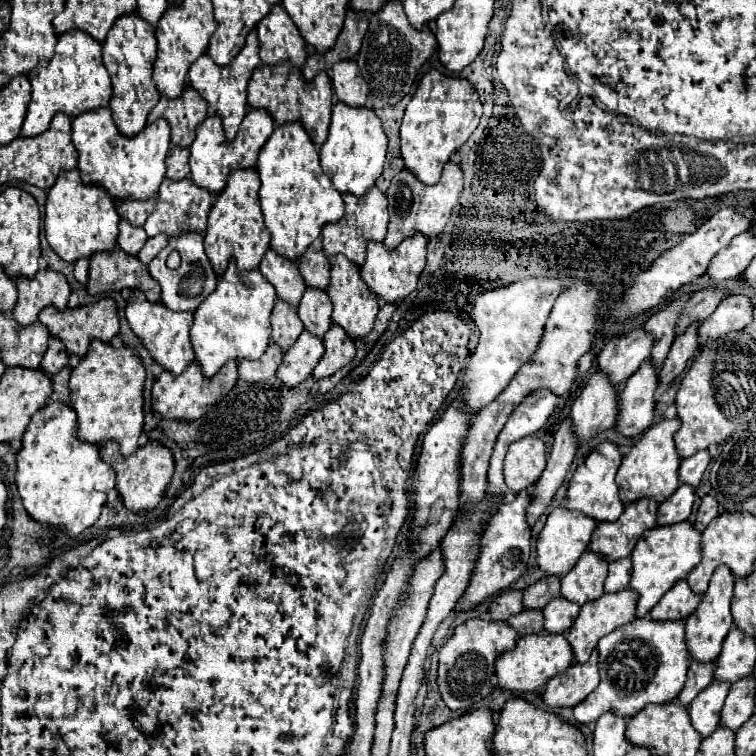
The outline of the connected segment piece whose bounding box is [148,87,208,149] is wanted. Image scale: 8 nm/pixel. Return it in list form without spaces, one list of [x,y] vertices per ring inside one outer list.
[[[186,87],[178,99],[160,97],[158,105],[148,115],[148,125],[160,117],[166,119],[172,129],[172,145],[186,149],[194,141],[196,127],[208,117],[208,105],[196,91],[192,91],[192,87]]]

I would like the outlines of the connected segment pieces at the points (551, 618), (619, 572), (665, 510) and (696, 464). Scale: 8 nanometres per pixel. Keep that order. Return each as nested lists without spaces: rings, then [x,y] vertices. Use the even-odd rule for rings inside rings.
[[[562,597],[554,599],[542,611],[544,613],[544,629],[552,635],[566,633],[570,629],[570,625],[574,623],[574,619],[578,617],[578,611],[580,611],[580,607],[576,607],[576,603],[568,603]]]
[[[618,559],[616,563],[608,565],[608,577],[604,581],[604,593],[616,593],[616,591],[624,591],[628,587],[628,579],[630,579],[630,559]]]
[[[680,485],[678,491],[658,507],[656,525],[666,527],[666,525],[686,521],[692,513],[692,503],[694,503],[694,491],[690,487]]]
[[[698,451],[696,455],[684,459],[684,461],[680,463],[680,469],[678,469],[680,481],[696,489],[698,483],[700,483],[700,479],[702,479],[702,473],[704,473],[706,467],[708,467],[708,463],[710,463],[708,451]]]

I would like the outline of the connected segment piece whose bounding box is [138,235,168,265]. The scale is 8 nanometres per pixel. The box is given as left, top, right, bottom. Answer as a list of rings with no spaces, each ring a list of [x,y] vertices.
[[[156,235],[156,237],[150,237],[148,241],[146,241],[146,245],[144,245],[144,249],[140,251],[140,255],[138,255],[138,259],[144,263],[144,265],[148,265],[164,247],[166,247],[166,243],[168,243],[168,239],[164,237],[164,235]]]

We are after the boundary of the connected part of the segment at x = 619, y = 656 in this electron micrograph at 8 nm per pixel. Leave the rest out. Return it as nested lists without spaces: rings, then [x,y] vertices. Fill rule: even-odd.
[[[644,617],[602,637],[598,643],[600,685],[584,703],[574,707],[574,719],[582,725],[590,725],[606,711],[630,719],[650,703],[664,705],[674,701],[684,687],[688,671],[684,647],[684,621],[654,621]]]

